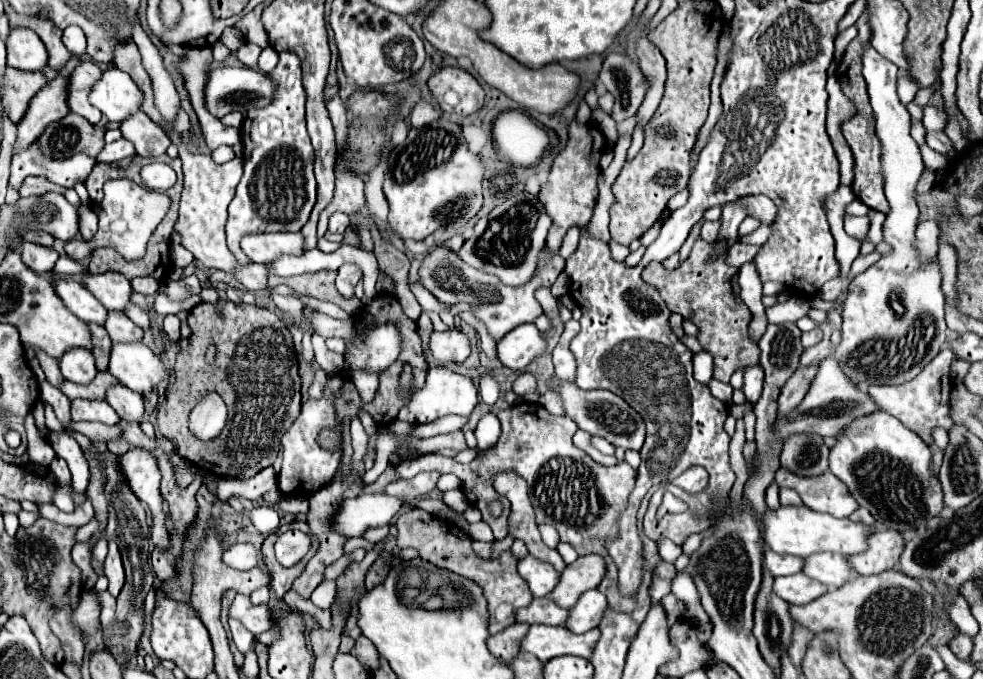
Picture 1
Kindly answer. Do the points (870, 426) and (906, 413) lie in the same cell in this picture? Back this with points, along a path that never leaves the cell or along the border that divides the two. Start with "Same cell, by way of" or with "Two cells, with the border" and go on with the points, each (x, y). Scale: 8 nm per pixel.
Two cells, with the border (877, 409), (887, 412), (890, 416), (894, 416), (894, 418), (898, 418), (902, 424), (905, 424), (912, 432), (918, 434), (931, 447)

